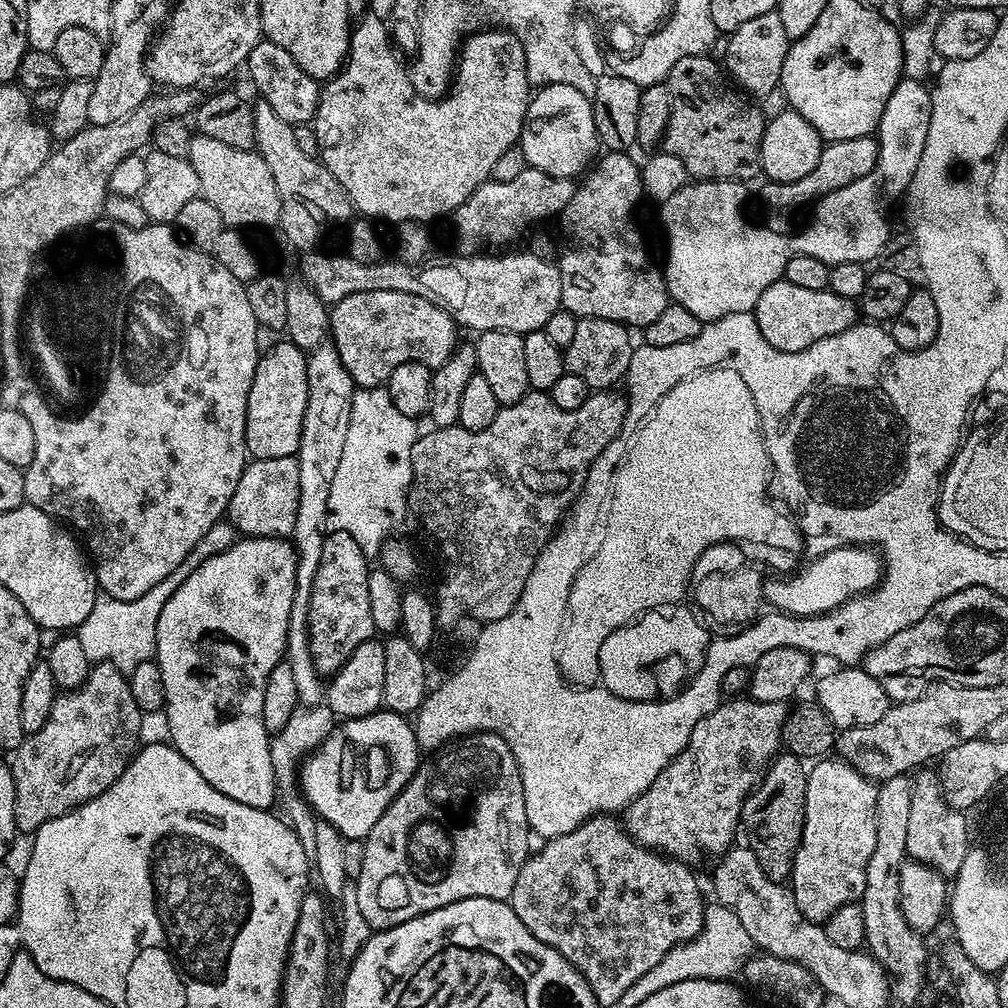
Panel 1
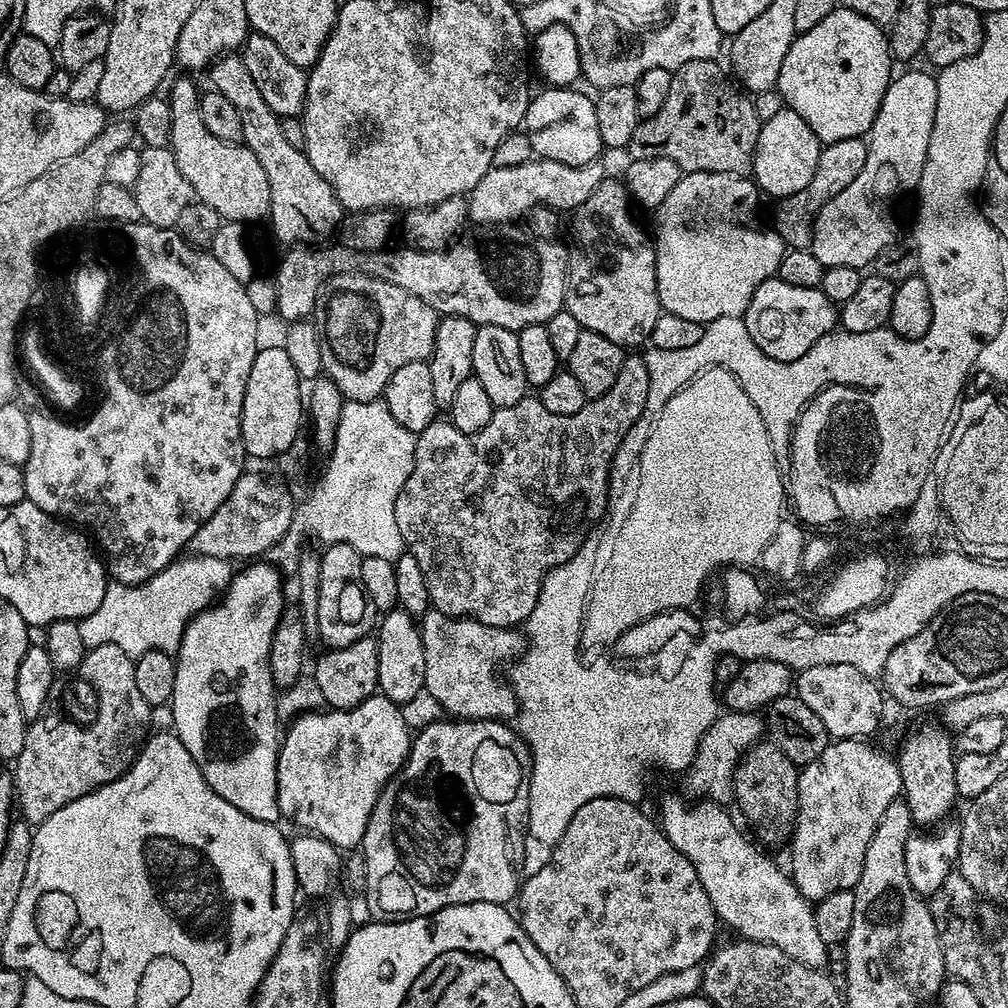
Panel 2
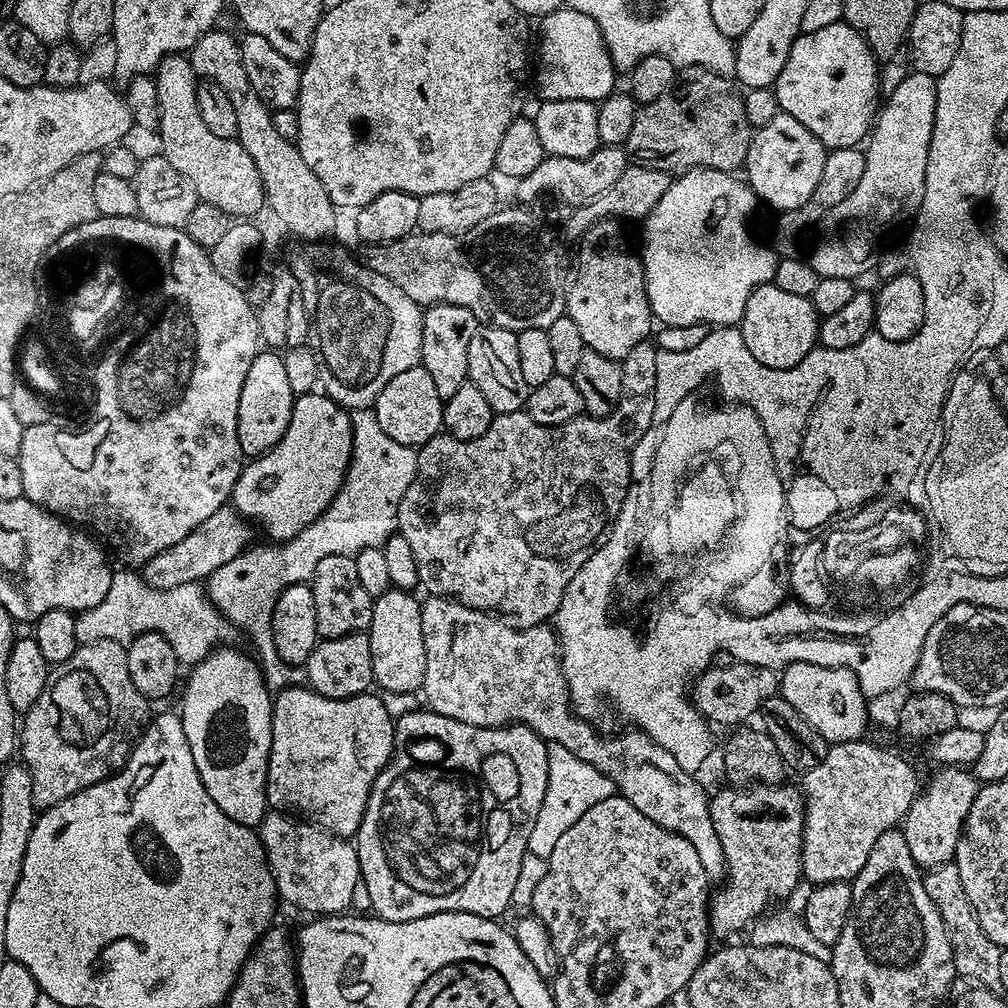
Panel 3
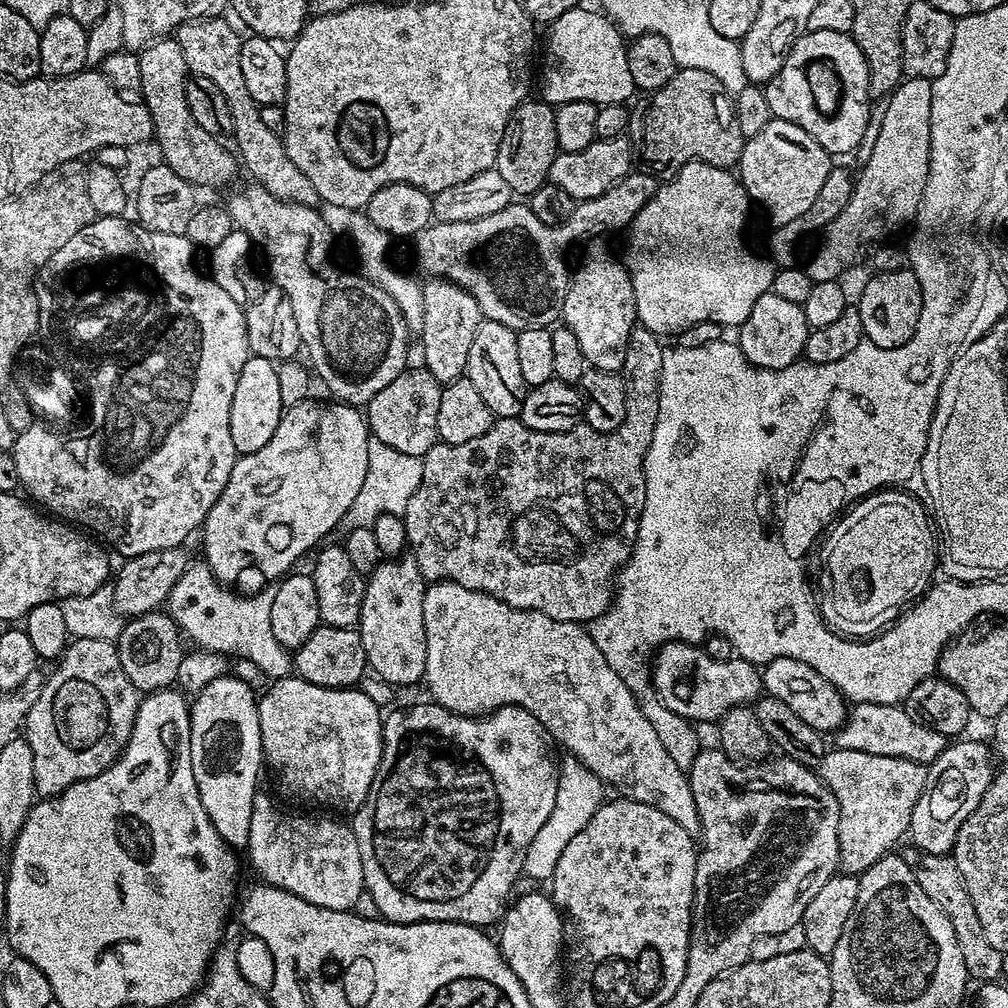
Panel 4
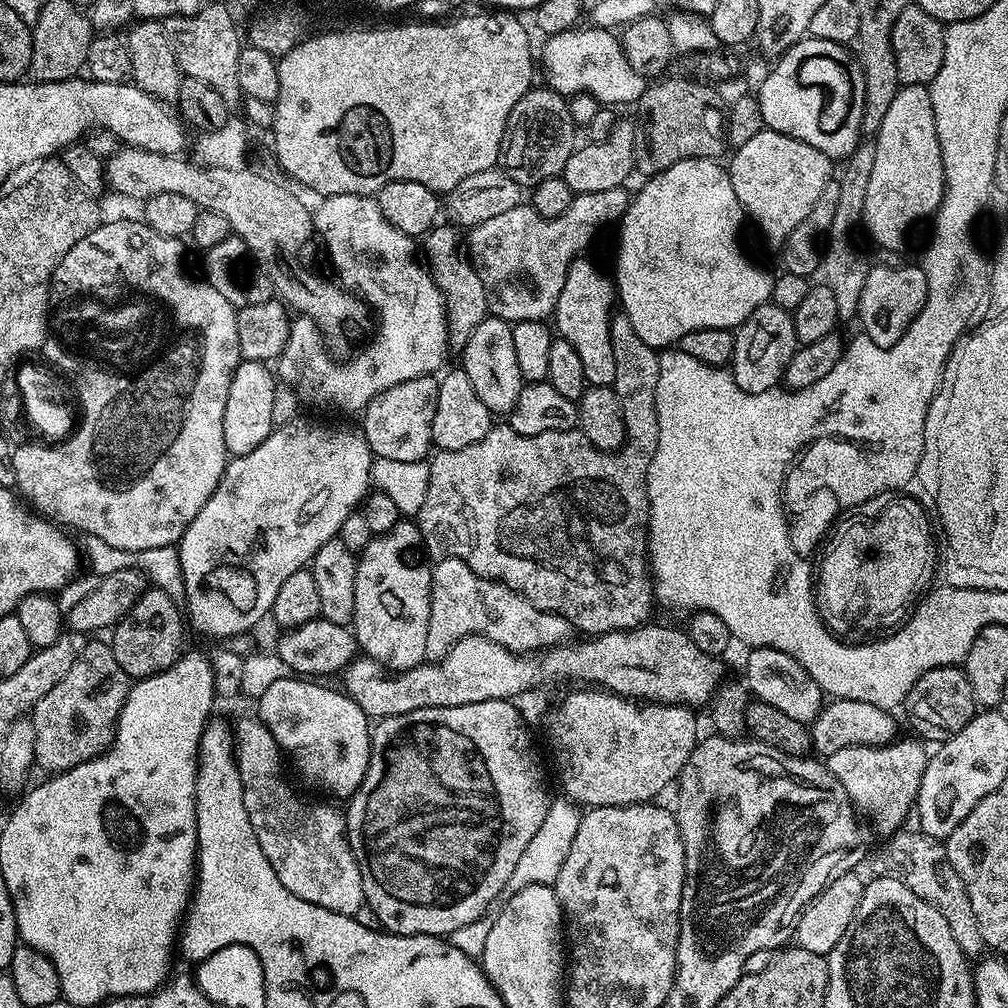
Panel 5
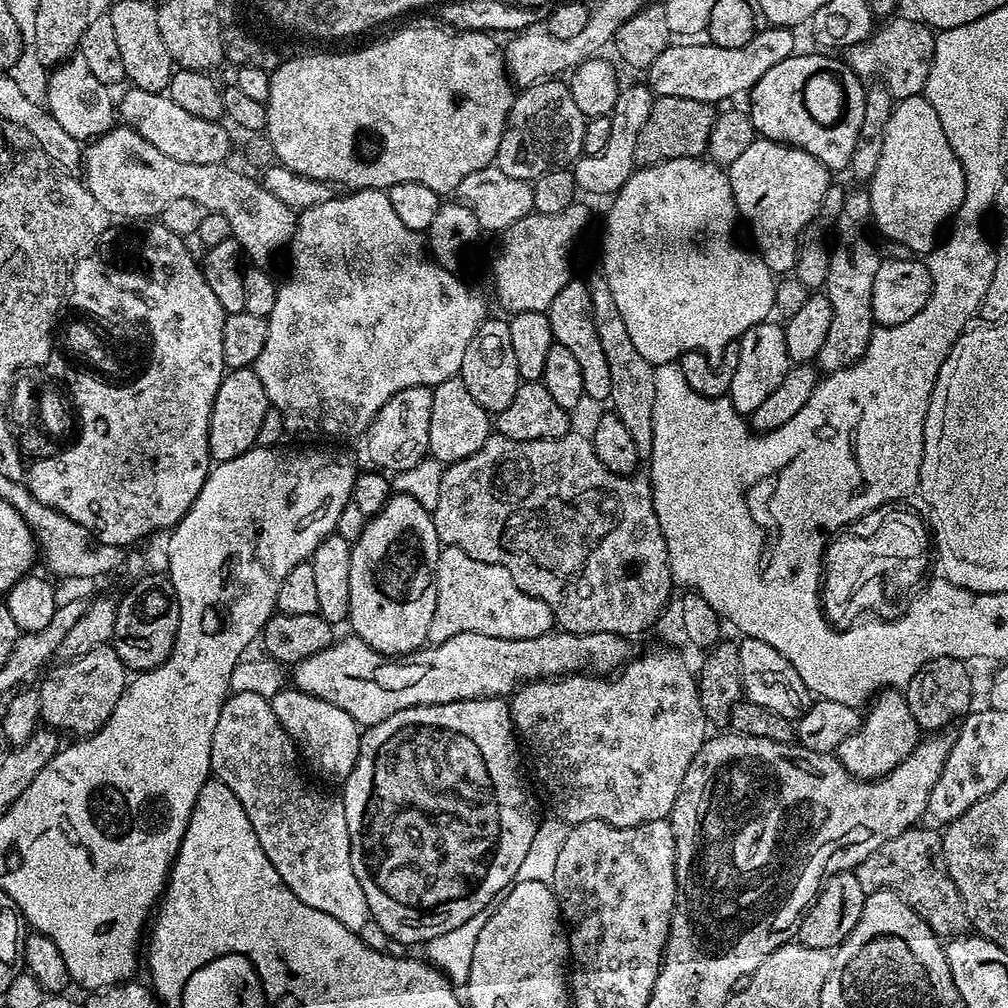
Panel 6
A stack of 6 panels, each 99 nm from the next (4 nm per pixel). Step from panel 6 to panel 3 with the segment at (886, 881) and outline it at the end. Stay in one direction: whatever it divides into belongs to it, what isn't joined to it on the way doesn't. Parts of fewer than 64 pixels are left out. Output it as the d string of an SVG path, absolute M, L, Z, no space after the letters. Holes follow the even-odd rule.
M954 862L944 864L940 868L929 871L924 876L926 894L934 902L935 908L942 918L943 925L947 927L950 946L954 954L954 966L957 977L971 982L976 986L989 988L991 992L999 993L1002 986L1002 958L1001 949L990 938L986 938L986 930L978 922L978 914L974 914L974 906L970 906L970 898L966 898L962 878Z

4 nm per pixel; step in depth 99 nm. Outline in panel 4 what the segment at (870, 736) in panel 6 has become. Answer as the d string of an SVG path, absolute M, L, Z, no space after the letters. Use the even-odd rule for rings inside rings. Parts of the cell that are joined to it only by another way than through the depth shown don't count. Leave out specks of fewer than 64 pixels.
M837 746L825 751L818 775L836 795L840 811L840 868L848 874L864 872L874 862L889 855L900 839L905 839L914 806L928 780L927 767L918 762L902 757L878 757Z

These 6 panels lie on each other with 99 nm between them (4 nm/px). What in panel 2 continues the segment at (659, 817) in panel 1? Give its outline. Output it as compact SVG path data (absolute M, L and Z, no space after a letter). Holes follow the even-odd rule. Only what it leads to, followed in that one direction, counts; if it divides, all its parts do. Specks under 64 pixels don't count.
M728 710L717 716L702 738L694 762L690 762L688 771L682 776L685 786L693 792L693 797L707 798L715 802L727 801L732 796L732 779L736 777L736 767L740 765L740 759L765 732L765 721L755 712Z

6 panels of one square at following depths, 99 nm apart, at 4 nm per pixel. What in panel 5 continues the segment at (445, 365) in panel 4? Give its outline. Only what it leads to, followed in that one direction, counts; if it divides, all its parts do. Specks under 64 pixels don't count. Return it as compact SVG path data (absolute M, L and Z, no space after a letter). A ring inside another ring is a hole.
M451 222L433 224L431 230L424 233L422 243L422 256L426 261L428 273L432 275L432 281L436 283L444 299L449 345L453 349L463 350L470 334L474 334L474 330L483 322L484 317L489 315L486 286L482 286L482 278L478 278L474 270L465 241L462 239L461 229L457 225Z

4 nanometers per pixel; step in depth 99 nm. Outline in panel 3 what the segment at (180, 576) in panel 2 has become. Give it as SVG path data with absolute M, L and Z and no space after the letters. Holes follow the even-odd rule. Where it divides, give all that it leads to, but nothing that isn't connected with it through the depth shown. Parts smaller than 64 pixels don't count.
M113 571L106 598L98 606L76 616L75 638L79 645L95 640L127 642L143 632L157 632L170 642L170 646L174 646L180 665L195 666L216 651L221 642L227 641L224 639L230 633L229 625L209 600L203 583L151 588L143 578L132 572L135 571Z

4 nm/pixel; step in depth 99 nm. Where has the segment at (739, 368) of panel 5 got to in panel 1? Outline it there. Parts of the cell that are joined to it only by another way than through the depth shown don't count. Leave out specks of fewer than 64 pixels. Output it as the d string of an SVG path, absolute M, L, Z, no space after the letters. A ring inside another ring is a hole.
M783 278L766 286L762 298L758 298L754 315L762 338L779 352L801 352L822 338L842 334L850 325L857 323L858 308L855 303L827 290L806 290L786 282Z

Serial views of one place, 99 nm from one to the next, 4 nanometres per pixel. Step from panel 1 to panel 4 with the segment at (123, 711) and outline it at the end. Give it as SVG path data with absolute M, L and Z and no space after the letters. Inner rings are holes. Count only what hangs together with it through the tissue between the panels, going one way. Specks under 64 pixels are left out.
M73 639L65 648L63 659L53 668L56 669L52 673L47 673L42 694L38 694L38 702L30 706L22 729L23 739L28 741L30 750L34 750L34 786L40 798L57 796L70 786L105 772L127 746L142 699L134 682L126 678L126 670L122 670L122 662L113 641Z

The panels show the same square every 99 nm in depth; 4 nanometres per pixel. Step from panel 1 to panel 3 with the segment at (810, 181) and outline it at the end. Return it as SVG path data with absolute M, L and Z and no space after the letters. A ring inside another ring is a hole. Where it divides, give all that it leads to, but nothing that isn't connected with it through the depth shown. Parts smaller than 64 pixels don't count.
M859 147L833 148L825 155L822 179L818 181L818 187L811 192L810 198L806 198L802 206L794 210L786 210L775 217L776 229L772 232L771 243L775 247L777 257L794 258L801 255L800 235L807 228L815 229L825 214L834 210L834 206L838 206L838 202L842 202L842 198L846 198L846 194L850 194L854 186L858 186L858 181L862 179L862 170L866 170L866 158Z

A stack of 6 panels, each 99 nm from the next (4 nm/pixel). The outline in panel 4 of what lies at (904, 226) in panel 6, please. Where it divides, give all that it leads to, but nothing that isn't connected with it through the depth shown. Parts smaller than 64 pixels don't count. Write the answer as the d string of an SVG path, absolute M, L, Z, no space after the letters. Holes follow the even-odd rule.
M917 76L901 80L900 85L887 97L890 106L882 118L882 128L875 139L874 150L868 161L862 164L860 176L855 177L850 202L842 206L842 210L823 229L824 241L820 249L810 256L810 275L812 283L840 280L843 272L856 260L856 255L865 248L871 249L881 242L887 241L891 232L896 232L904 223L915 217L918 206L922 202L922 190L926 186L926 174L930 166L930 98L932 97L932 81Z

